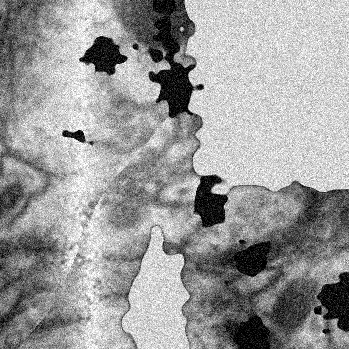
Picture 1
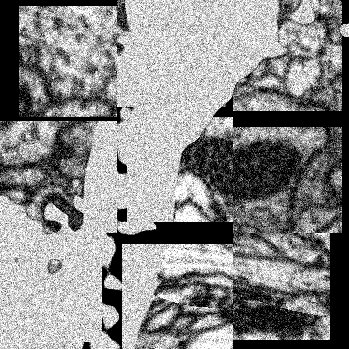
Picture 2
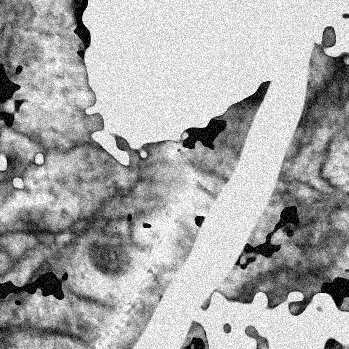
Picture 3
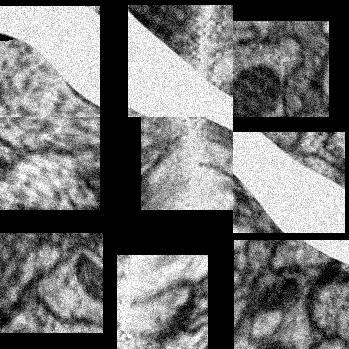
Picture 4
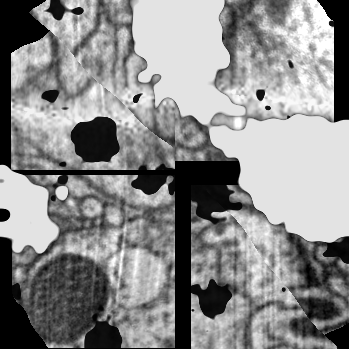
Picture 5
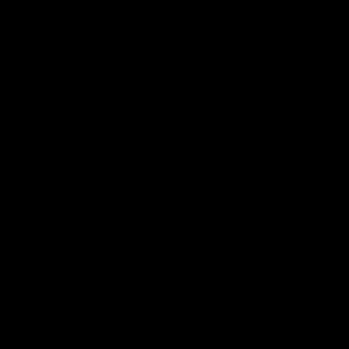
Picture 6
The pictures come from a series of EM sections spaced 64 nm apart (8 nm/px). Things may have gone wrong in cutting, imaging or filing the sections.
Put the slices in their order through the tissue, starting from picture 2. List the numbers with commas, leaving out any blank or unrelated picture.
2, 4, 3, 1, 5

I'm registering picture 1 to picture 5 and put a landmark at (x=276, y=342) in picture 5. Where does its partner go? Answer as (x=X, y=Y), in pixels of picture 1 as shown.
(x=3, y=177)

